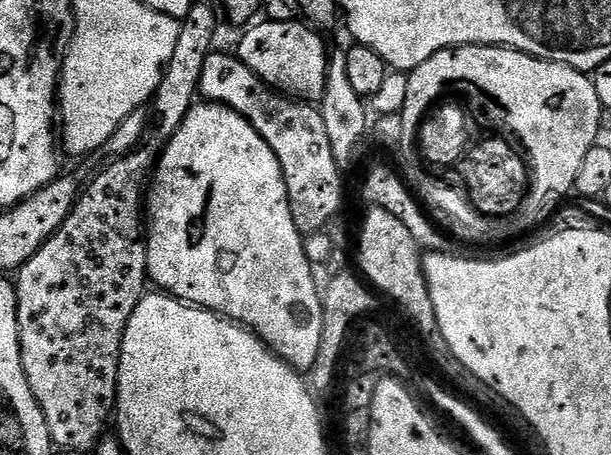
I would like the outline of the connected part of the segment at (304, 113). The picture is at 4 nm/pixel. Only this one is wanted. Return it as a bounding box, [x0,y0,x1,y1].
[198,52,342,235]

